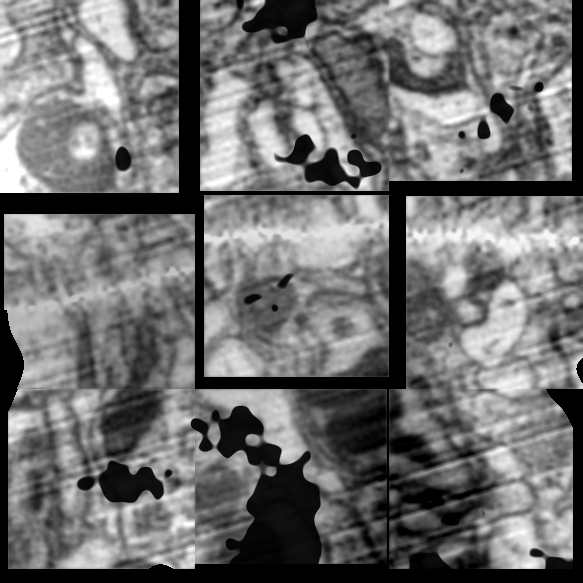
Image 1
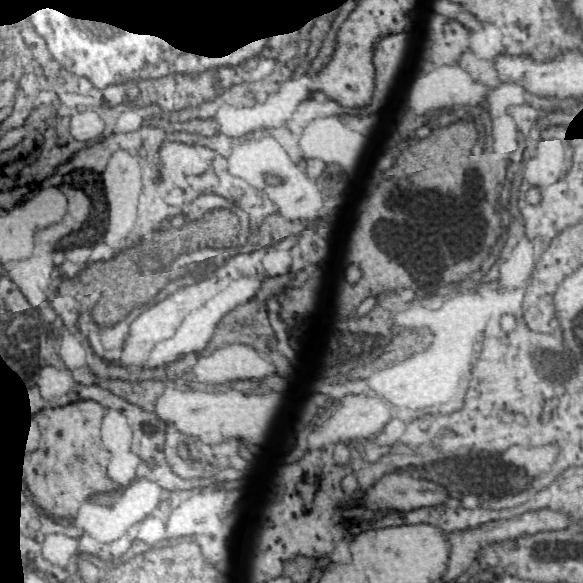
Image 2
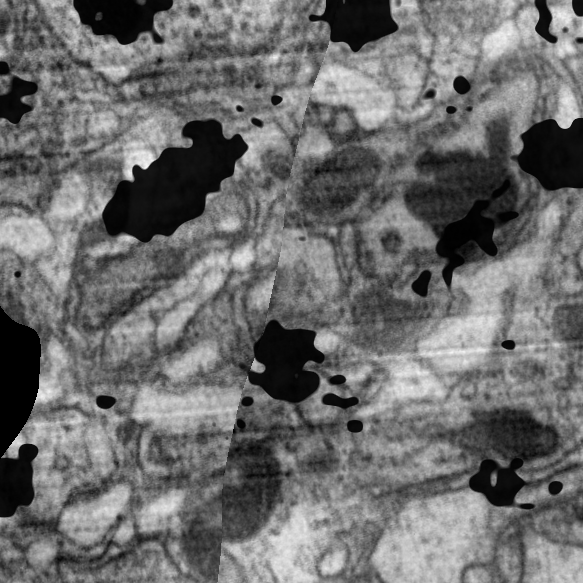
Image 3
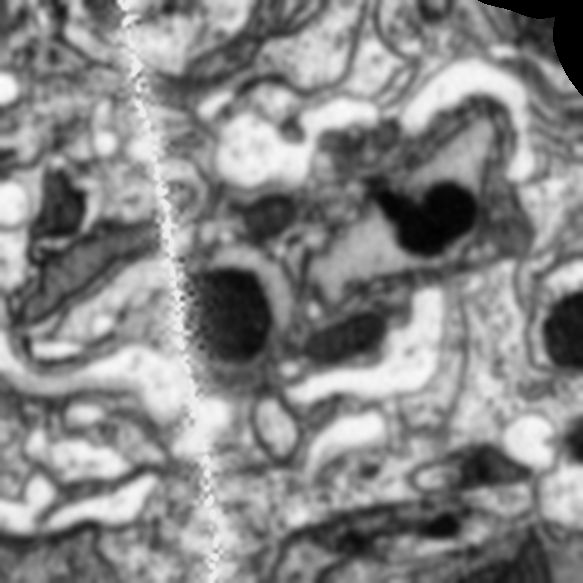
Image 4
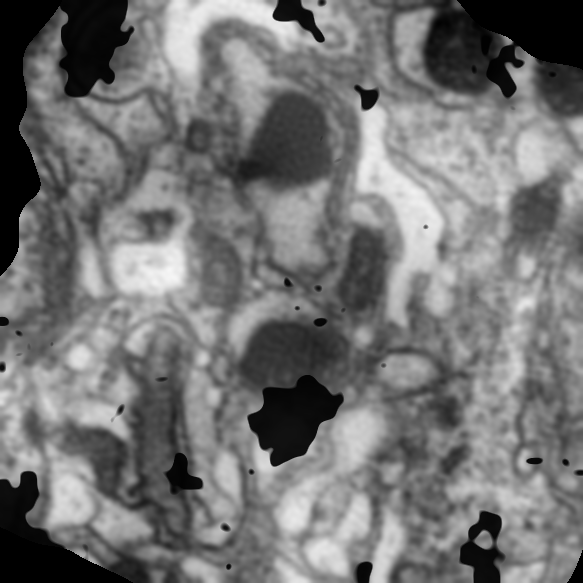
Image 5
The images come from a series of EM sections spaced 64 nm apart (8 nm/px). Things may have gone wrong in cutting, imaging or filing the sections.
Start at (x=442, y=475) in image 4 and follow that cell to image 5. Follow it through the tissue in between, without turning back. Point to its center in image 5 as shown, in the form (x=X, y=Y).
(x=526, y=263)

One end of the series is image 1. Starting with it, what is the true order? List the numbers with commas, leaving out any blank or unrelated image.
1, 3, 2, 5, 4

